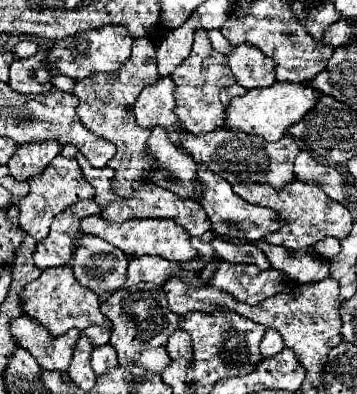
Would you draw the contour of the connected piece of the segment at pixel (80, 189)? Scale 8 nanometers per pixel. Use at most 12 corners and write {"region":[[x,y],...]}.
{"region":[[57,156],[27,180],[19,226],[37,242],[53,218],[93,198],[77,160]]}

